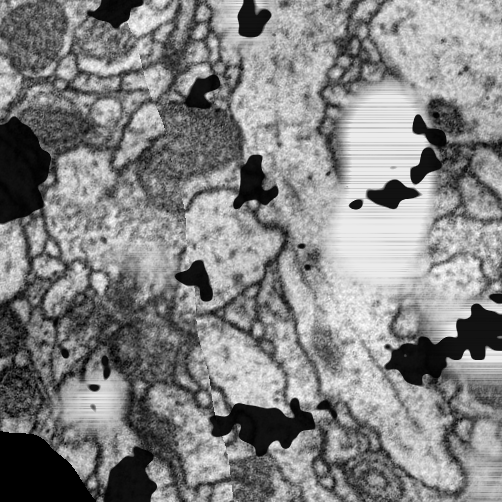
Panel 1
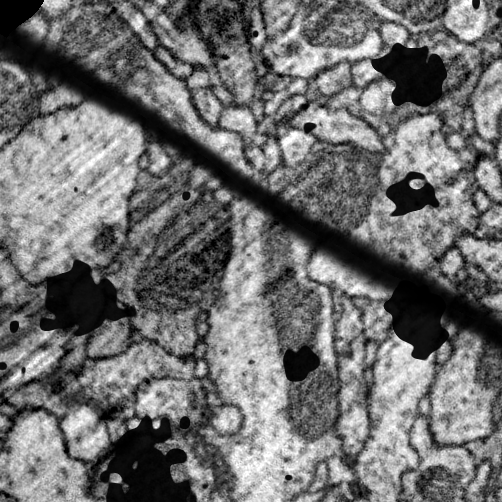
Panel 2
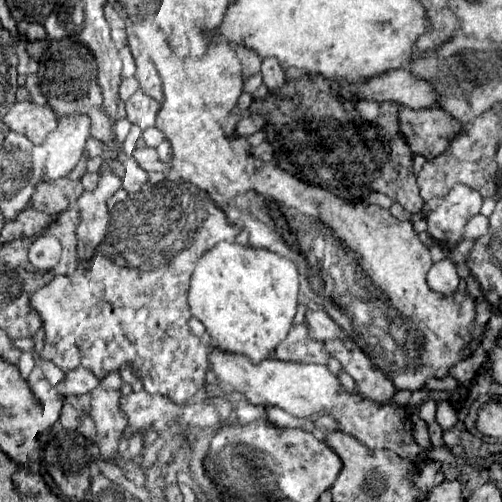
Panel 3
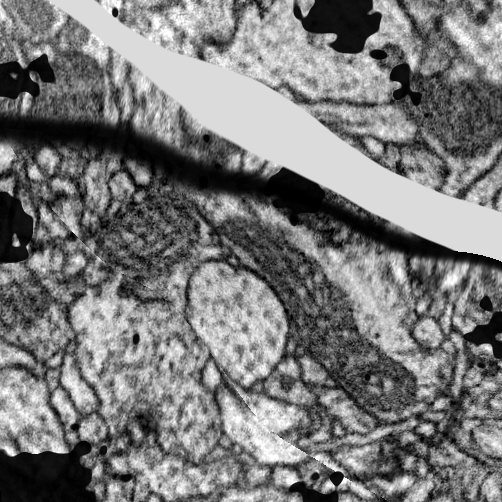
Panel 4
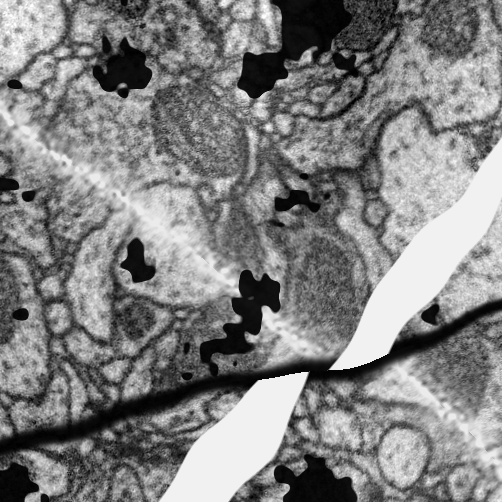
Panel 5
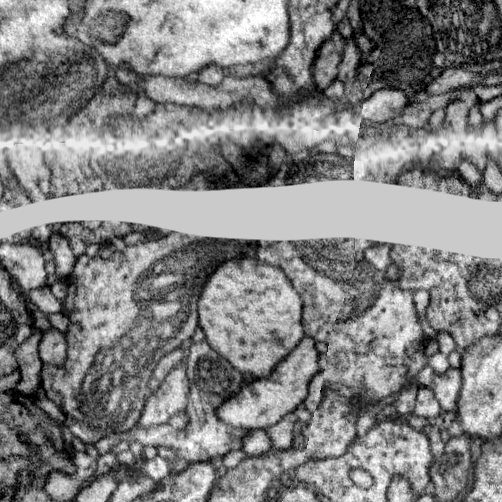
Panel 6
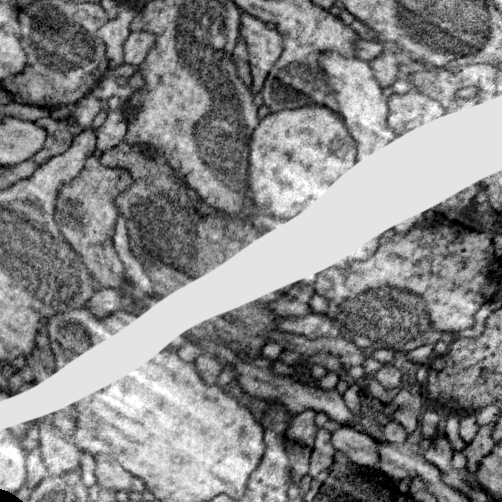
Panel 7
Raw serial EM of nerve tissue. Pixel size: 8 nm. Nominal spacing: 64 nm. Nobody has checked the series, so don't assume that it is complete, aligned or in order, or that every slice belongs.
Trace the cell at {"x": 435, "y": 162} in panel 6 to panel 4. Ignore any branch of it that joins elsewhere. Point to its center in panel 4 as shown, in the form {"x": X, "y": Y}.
{"x": 49, "y": 227}

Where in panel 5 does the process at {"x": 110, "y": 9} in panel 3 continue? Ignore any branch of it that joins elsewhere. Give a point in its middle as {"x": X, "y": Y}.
{"x": 388, "y": 40}

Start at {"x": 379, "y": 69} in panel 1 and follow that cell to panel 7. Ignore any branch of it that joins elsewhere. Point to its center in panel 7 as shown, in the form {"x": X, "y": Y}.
{"x": 208, "y": 368}

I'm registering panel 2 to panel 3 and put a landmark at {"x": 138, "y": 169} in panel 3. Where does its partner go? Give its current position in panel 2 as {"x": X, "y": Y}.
{"x": 285, "y": 144}

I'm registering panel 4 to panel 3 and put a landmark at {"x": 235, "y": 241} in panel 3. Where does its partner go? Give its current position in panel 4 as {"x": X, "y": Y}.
{"x": 227, "y": 264}

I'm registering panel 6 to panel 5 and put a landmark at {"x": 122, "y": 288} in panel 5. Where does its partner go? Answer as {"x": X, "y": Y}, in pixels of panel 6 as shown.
{"x": 244, "y": 377}

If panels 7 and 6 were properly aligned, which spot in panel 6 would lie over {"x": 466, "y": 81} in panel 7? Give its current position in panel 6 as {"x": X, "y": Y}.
{"x": 350, "y": 489}

